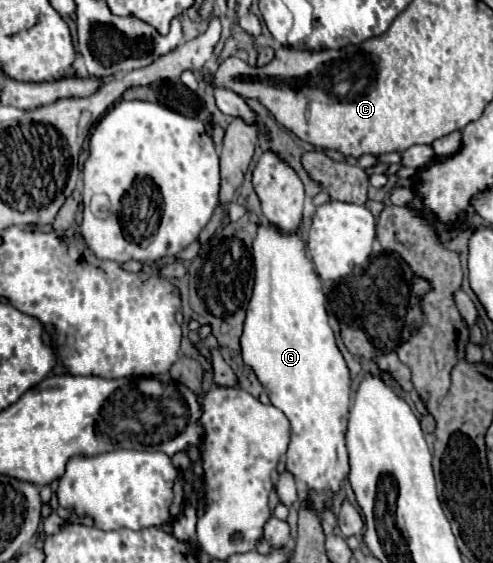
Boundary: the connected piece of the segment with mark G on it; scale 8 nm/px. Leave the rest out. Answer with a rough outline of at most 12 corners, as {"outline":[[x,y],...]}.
{"outline":[[300,233],[254,239],[242,357],[286,413],[286,469],[348,475],[350,373]]}

